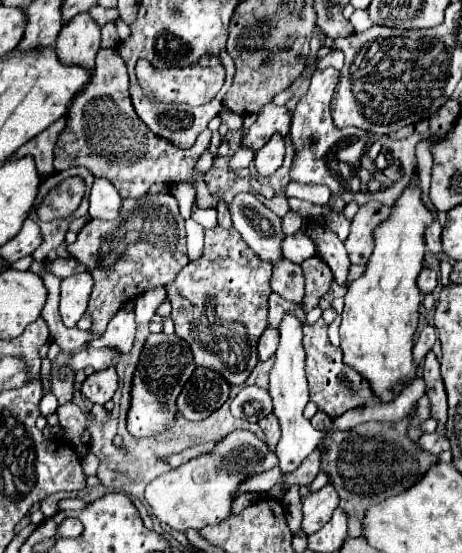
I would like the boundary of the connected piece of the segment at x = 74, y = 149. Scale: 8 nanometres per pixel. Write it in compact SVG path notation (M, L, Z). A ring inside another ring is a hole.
M109 48L109 50L99 50L97 54L97 68L91 84L71 102L69 116L67 116L67 126L59 134L57 146L55 146L55 170L67 170L69 166L85 166L89 172L95 176L105 176L111 180L111 184L117 188L121 198L141 198L143 194L149 192L153 184L167 184L173 186L179 180L185 180L187 176L193 174L195 162L201 156L201 152L209 146L211 142L211 130L203 130L203 138L197 138L195 148L183 150L173 146L171 142L157 138L135 114L133 106L129 104L129 78L127 78L127 68L123 66L123 60L119 54Z

